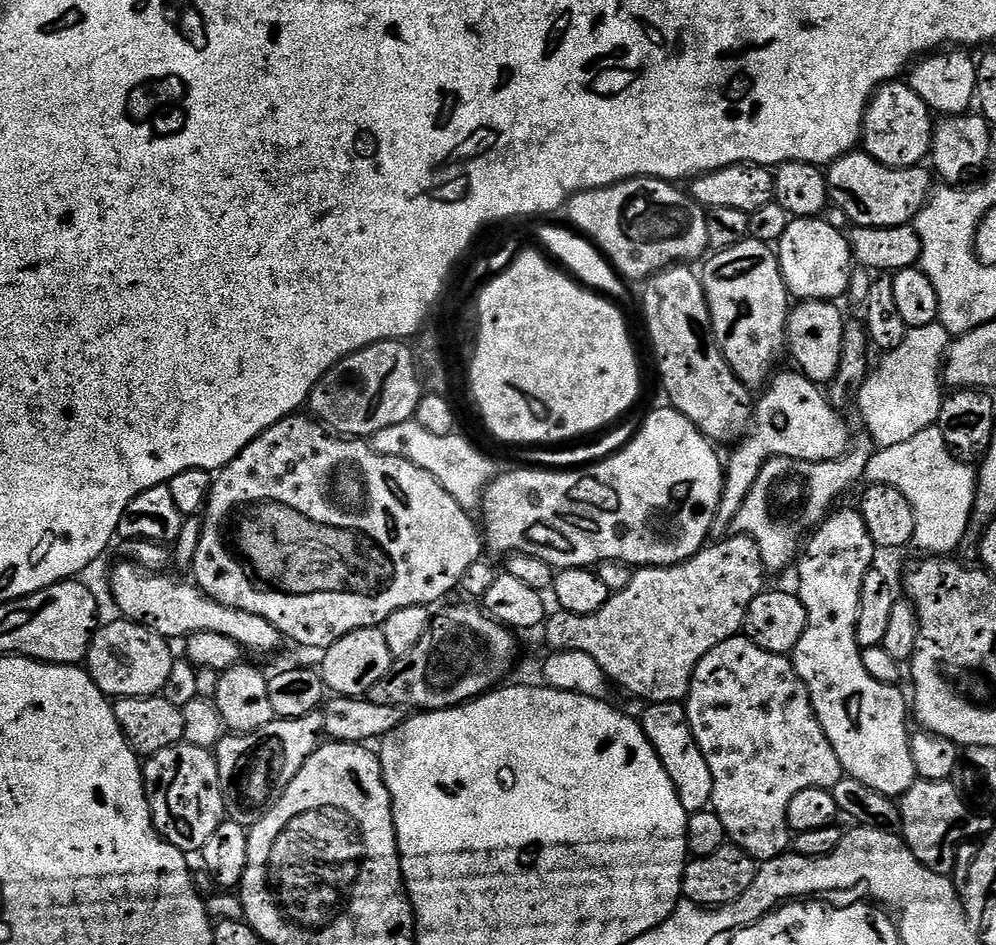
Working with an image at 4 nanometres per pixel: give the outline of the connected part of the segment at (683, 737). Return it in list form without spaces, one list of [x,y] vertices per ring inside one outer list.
[[[683,703],[679,704],[649,704],[646,714],[642,719],[644,732],[650,738],[666,774],[670,774],[670,782],[674,782],[678,798],[688,813],[705,811],[712,803],[714,778],[710,774],[710,766],[694,738],[692,728],[688,725],[688,709]]]

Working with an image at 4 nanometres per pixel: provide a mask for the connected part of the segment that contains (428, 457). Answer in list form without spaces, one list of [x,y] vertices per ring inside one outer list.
[[[409,422],[398,426],[386,426],[386,430],[378,430],[378,434],[370,437],[370,443],[378,454],[386,454],[390,458],[406,458],[406,462],[422,466],[426,474],[434,474],[434,478],[438,478],[442,490],[446,490],[446,494],[450,494],[450,498],[454,498],[458,506],[475,510],[481,507],[484,492],[496,479],[498,467],[496,468],[495,462],[486,453],[479,452],[466,437],[460,435],[430,434],[426,426]]]

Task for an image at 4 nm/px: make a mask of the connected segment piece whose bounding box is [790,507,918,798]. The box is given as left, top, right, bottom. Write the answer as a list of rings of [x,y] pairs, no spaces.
[[[855,507],[844,508],[841,512],[833,511],[813,532],[816,533],[809,540],[807,537],[798,560],[798,595],[806,606],[808,625],[798,646],[790,653],[792,665],[796,667],[798,678],[802,678],[812,696],[812,708],[816,712],[818,722],[824,727],[830,746],[834,746],[834,754],[838,754],[838,762],[842,762],[845,773],[851,779],[862,782],[862,786],[878,790],[878,794],[886,794],[893,798],[905,796],[915,788],[918,779],[910,727],[908,728],[910,704],[909,701],[908,704],[904,701],[903,694],[899,692],[901,689],[897,685],[883,684],[870,678],[860,657],[862,649],[856,641],[862,582],[866,574],[873,571],[872,559],[878,555],[876,543],[870,538],[866,522]]]

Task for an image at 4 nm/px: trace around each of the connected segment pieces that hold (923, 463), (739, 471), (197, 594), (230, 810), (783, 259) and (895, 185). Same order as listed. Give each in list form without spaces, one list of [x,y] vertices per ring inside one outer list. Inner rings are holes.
[[[938,426],[926,428],[908,442],[873,451],[864,471],[868,484],[894,486],[910,502],[914,510],[914,538],[918,551],[932,558],[955,553],[972,527],[972,511],[976,501],[977,469],[950,454],[946,438]]]
[[[799,370],[791,371],[777,371],[771,377],[763,393],[765,396],[761,400],[759,397],[755,405],[753,422],[747,434],[733,447],[735,450],[730,460],[727,459],[722,502],[712,523],[713,539],[723,539],[729,533],[746,494],[753,488],[753,482],[767,460],[785,456],[791,460],[803,460],[805,464],[817,464],[837,460],[850,447],[848,424],[843,420],[844,416],[831,407],[825,393],[813,380],[807,380]]]
[[[120,562],[112,572],[112,600],[120,607],[119,615],[123,619],[142,624],[165,638],[187,638],[196,632],[213,632],[230,638],[247,651],[249,648],[252,652],[276,652],[280,648],[282,633],[266,622],[266,618],[222,606],[217,600],[211,600],[195,583],[183,584],[172,574],[153,574]]]
[[[319,711],[293,720],[271,720],[256,732],[226,734],[216,743],[214,755],[227,819],[251,830],[294,782],[298,770],[310,759],[322,740],[324,717]]]
[[[817,218],[814,220],[789,219],[786,226],[786,234],[782,234],[778,245],[780,257],[780,273],[784,279],[784,285],[788,287],[789,297],[797,301],[827,300],[829,302],[839,301],[839,296],[847,297],[851,286],[851,276],[854,269],[852,259],[852,245],[849,237],[844,236],[832,224],[827,224],[827,219]]]
[[[853,150],[846,153],[842,158],[838,158],[833,164],[827,165],[826,175],[828,178],[828,198],[829,201],[858,228],[893,228],[903,224],[912,224],[916,216],[925,204],[928,197],[934,191],[934,176],[927,167],[917,166],[915,168],[891,168],[885,164],[879,164],[874,157],[869,156],[863,150]]]

